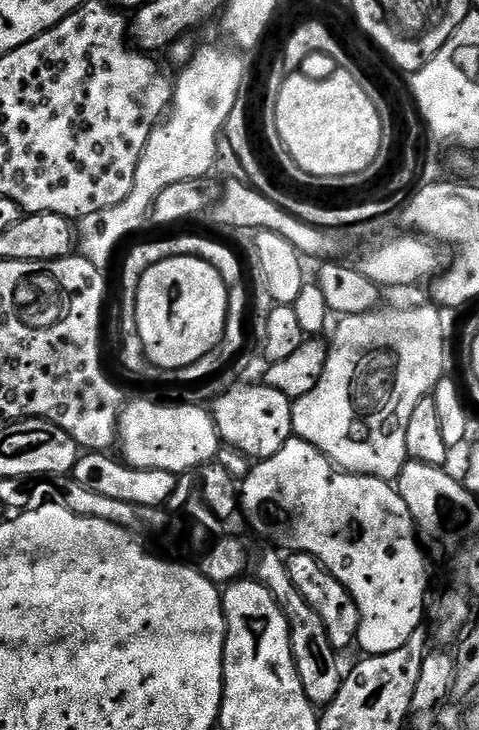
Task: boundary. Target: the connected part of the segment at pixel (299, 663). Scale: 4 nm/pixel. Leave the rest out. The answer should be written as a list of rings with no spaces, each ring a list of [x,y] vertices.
[[[271,551],[261,558],[255,575],[260,583],[266,586],[266,590],[270,590],[270,594],[276,599],[280,609],[284,611],[284,617],[290,630],[290,646],[294,654],[298,678],[302,678],[302,690],[306,690],[306,698],[310,698],[310,702],[317,706],[327,706],[330,702],[334,702],[344,681],[342,668],[340,672],[340,660],[336,657],[339,656],[337,649],[333,648],[326,634],[326,626],[322,626],[322,618],[314,614],[306,598],[298,594],[298,586],[290,582],[290,574],[284,565],[285,557],[279,551]]]

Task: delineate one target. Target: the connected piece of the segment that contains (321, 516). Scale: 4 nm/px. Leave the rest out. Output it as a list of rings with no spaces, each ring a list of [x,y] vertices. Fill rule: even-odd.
[[[295,438],[288,440],[286,446],[282,446],[282,450],[278,450],[278,454],[274,454],[268,460],[259,461],[255,467],[256,469],[245,478],[244,484],[242,480],[238,488],[239,511],[242,513],[242,516],[244,512],[245,518],[252,523],[253,530],[258,535],[265,536],[268,540],[273,540],[277,544],[273,544],[277,549],[285,550],[284,548],[288,548],[287,551],[289,553],[309,552],[311,556],[318,558],[318,562],[322,562],[322,566],[330,574],[334,574],[334,578],[338,578],[338,582],[342,582],[342,586],[346,586],[346,590],[350,590],[350,594],[360,611],[358,648],[361,648],[361,653],[369,656],[381,656],[406,646],[406,642],[410,642],[410,638],[414,638],[414,634],[421,631],[422,625],[420,623],[423,620],[425,623],[426,620],[424,603],[428,600],[428,560],[424,557],[425,549],[418,539],[416,523],[412,520],[412,515],[406,506],[406,502],[402,502],[400,492],[396,489],[395,483],[379,480],[373,476],[358,476],[355,472],[343,471],[337,468],[328,457],[323,456],[313,444]]]

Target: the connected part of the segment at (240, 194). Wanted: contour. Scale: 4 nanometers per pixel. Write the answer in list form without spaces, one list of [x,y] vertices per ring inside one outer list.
[[[227,179],[225,181],[221,197],[213,205],[210,216],[218,224],[238,228],[240,230],[250,230],[250,232],[266,231],[281,234],[292,246],[297,248],[305,257],[320,256],[325,252],[325,257],[336,258],[344,248],[344,240],[339,231],[328,230],[316,227],[315,224],[305,224],[303,220],[290,215],[272,202],[266,199],[264,194],[257,191],[244,180]]]

